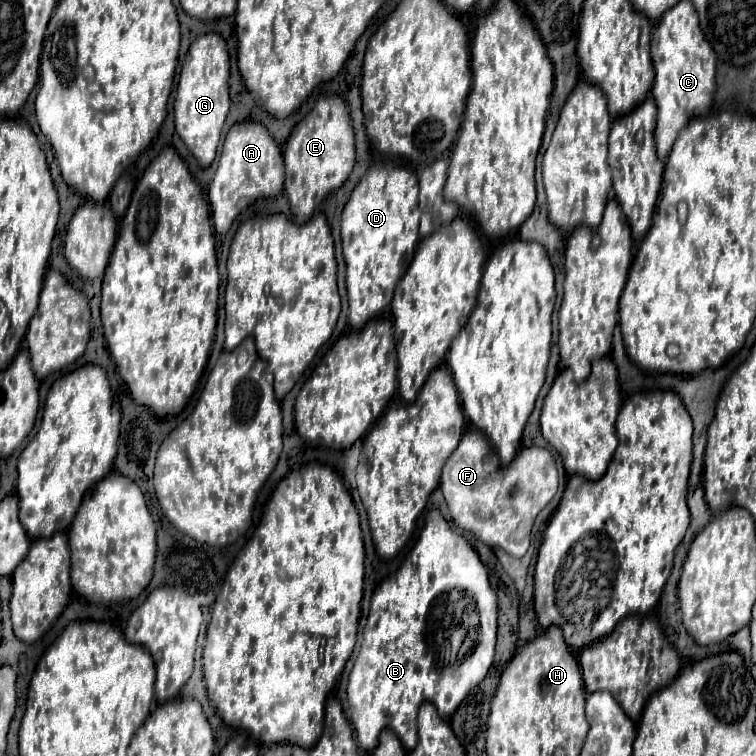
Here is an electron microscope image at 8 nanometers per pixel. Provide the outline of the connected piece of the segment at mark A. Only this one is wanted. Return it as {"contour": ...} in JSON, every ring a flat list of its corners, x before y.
{"contour":[[257,122,235,124,225,142,215,178,209,186,209,206,213,214,213,226,219,236,227,234,235,218,255,204,259,198,275,198,283,192,283,156,281,148,269,136,267,128]]}

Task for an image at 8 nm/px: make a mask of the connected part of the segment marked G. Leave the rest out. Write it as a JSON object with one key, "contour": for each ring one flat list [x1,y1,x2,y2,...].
{"contour":[[217,34,199,36,191,44,189,56,183,64,173,108,175,108,175,128,201,168,209,168,217,154,221,130,229,112,227,80,229,80,229,54,225,40]]}

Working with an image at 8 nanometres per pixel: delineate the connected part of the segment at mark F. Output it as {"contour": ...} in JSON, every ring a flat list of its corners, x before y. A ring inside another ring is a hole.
{"contour":[[469,430,443,468,441,492,459,528,471,532,483,544,503,548,519,558,529,548,537,514,557,492,557,466,547,450,531,446,523,448,507,468,499,468,499,458,487,438]]}

